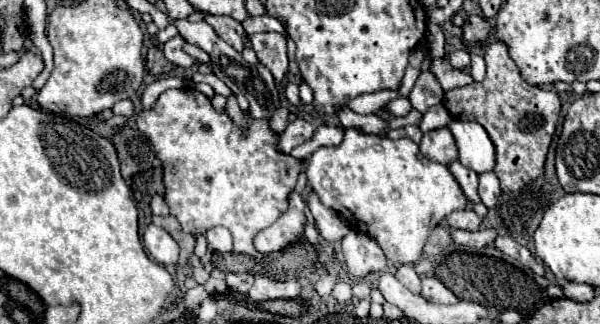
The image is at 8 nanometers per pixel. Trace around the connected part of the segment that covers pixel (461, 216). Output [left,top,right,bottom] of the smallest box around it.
[447,209,481,231]

